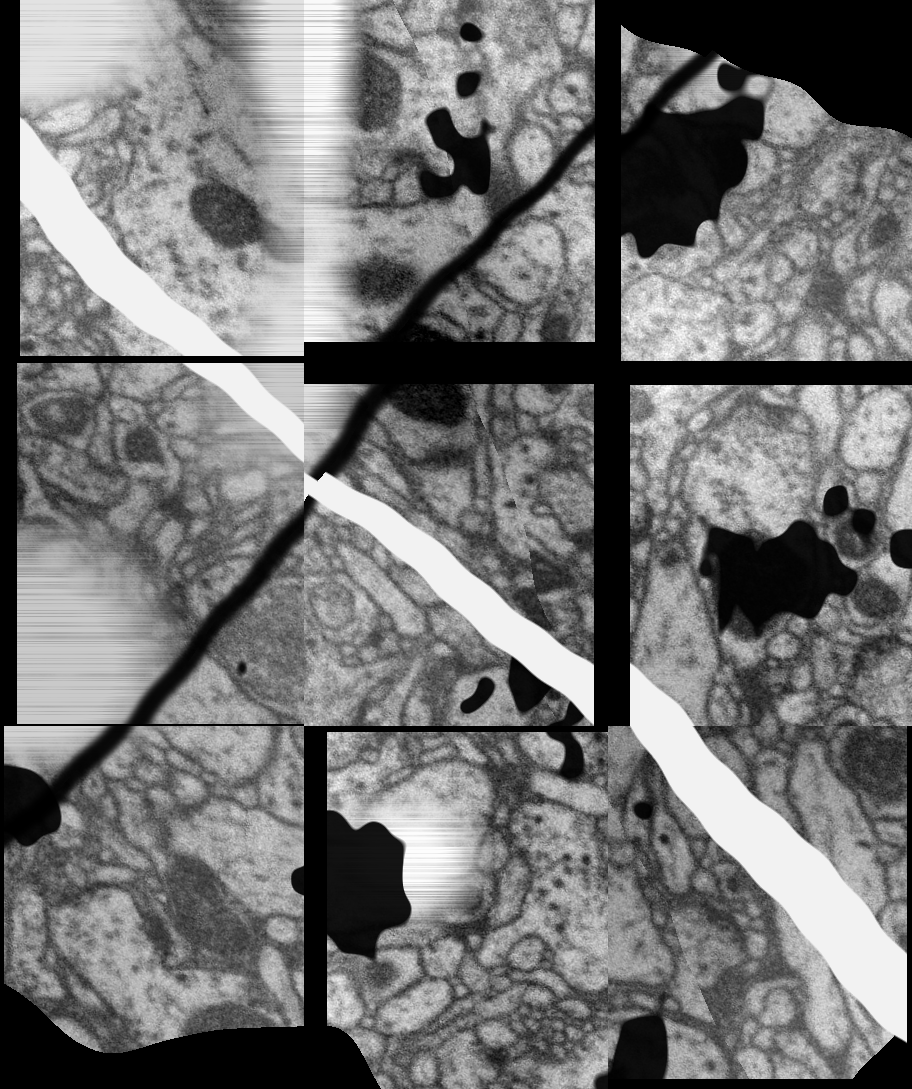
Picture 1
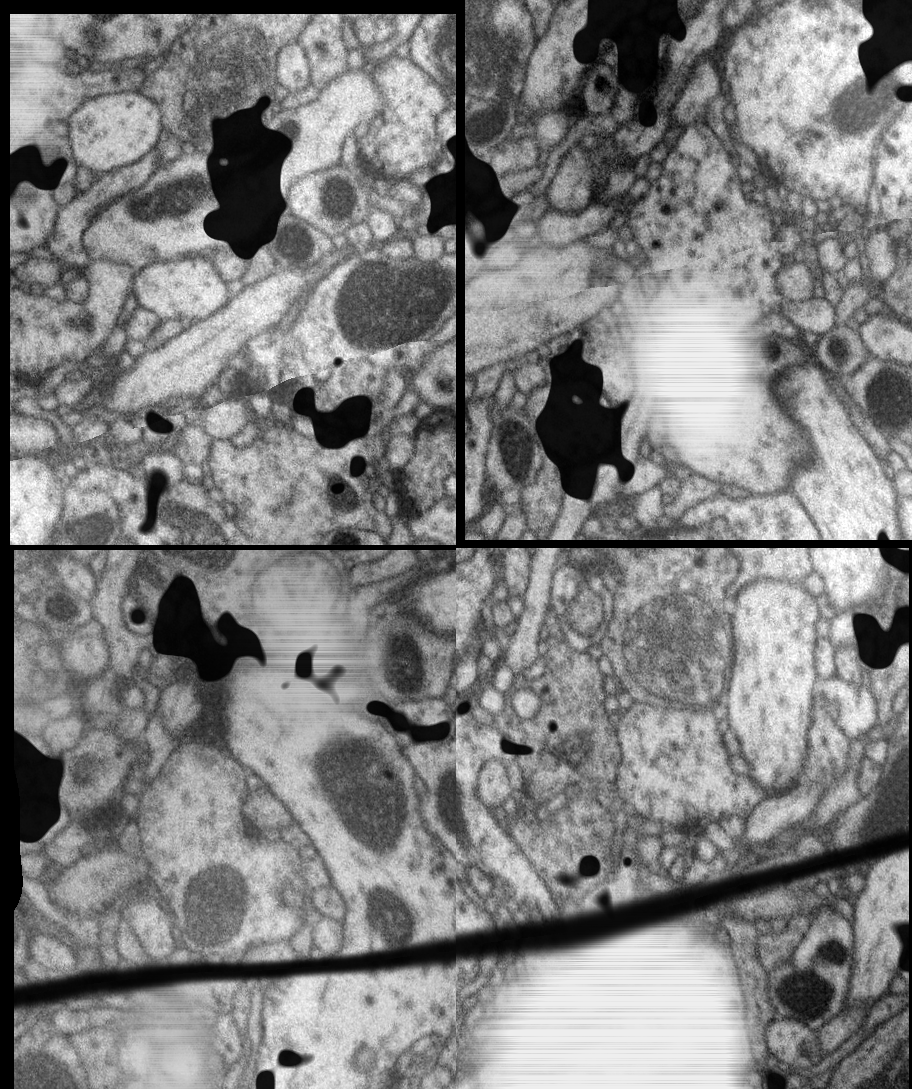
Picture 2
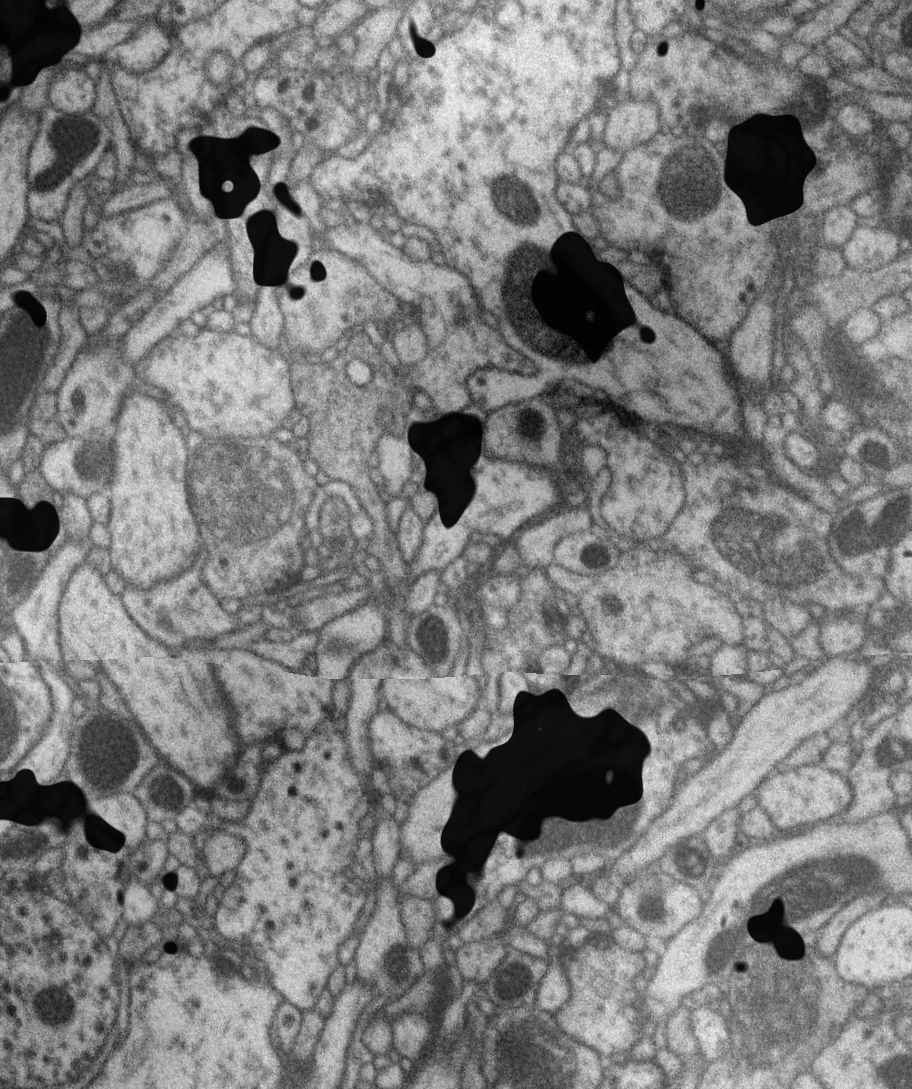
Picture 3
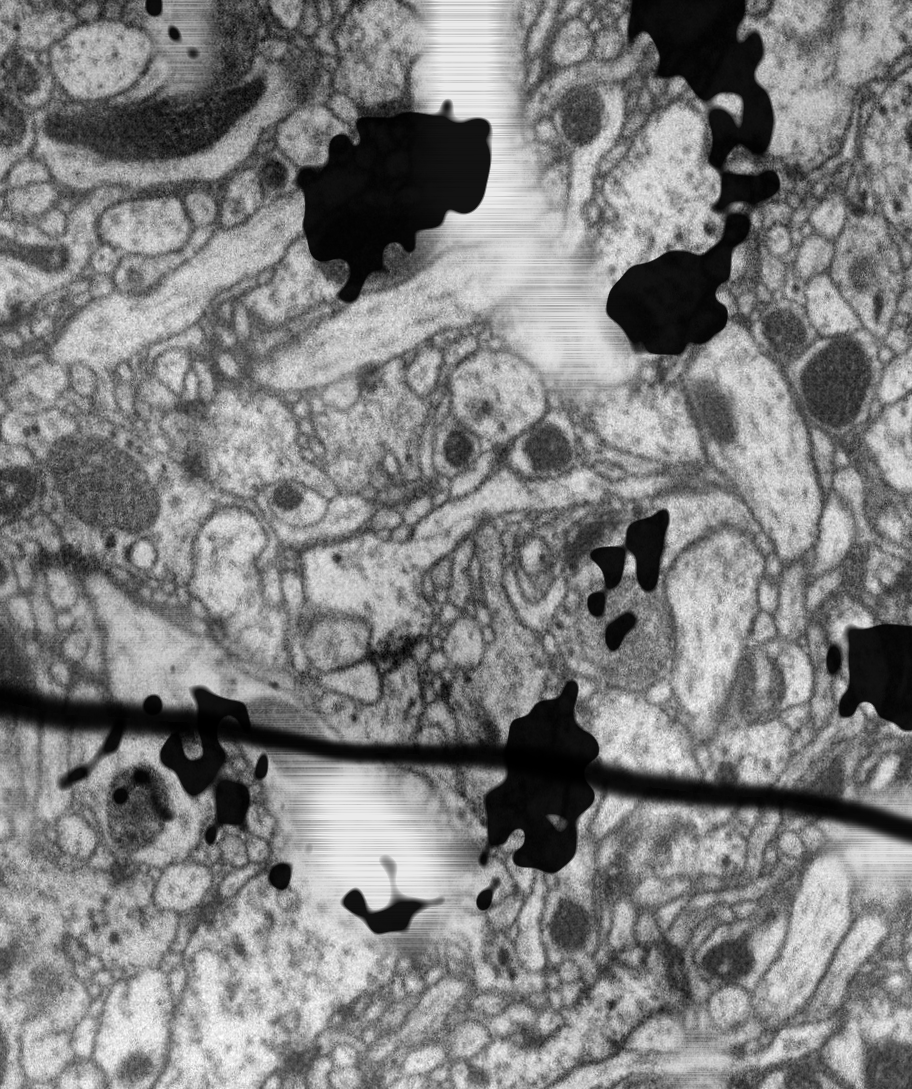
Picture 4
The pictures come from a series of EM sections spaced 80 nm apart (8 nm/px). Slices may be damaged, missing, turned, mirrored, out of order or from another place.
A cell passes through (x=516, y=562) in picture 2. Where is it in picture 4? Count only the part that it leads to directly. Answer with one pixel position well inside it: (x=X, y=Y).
(x=460, y=595)

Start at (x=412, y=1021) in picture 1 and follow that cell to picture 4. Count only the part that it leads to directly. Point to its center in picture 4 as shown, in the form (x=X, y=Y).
(x=831, y=314)

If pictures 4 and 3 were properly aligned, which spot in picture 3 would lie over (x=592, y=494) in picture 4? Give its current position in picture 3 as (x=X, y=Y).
(x=292, y=611)

